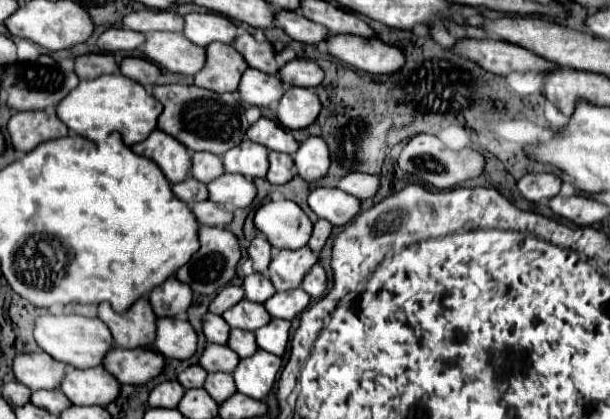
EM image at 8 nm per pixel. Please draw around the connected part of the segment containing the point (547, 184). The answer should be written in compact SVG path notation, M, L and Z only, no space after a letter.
M527 173L523 179L517 181L517 187L521 191L521 195L527 199L527 201L541 201L541 199L551 199L559 193L561 189L561 179L553 173L539 173L539 175L533 175L533 173Z

